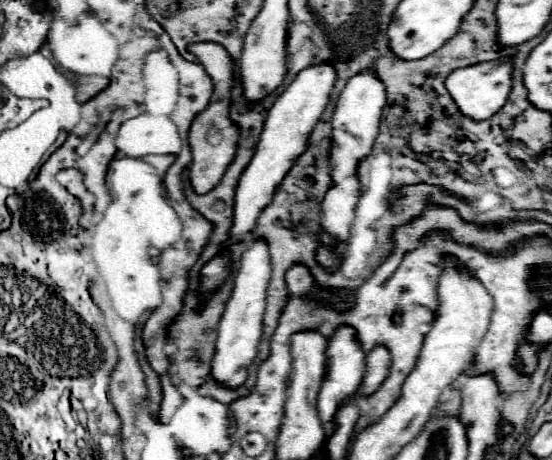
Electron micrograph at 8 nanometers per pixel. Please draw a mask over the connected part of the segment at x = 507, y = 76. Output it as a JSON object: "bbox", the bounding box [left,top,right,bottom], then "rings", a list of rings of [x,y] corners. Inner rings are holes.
{"bbox":[445,57,513,121],"rings":[[[511,57],[495,59],[495,61],[485,61],[485,63],[475,63],[475,67],[463,67],[453,71],[447,81],[445,81],[447,91],[455,99],[459,111],[475,121],[489,119],[495,115],[507,101],[511,87],[513,87],[513,63]]]}

